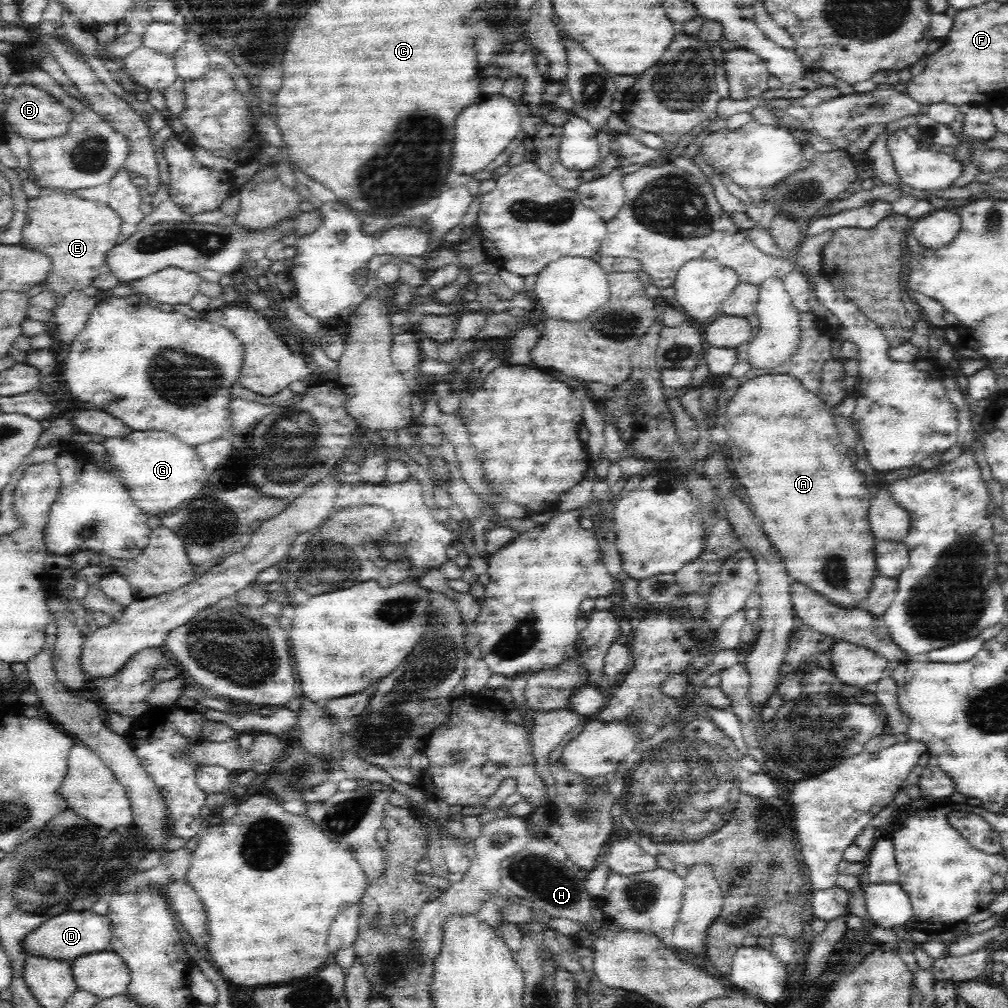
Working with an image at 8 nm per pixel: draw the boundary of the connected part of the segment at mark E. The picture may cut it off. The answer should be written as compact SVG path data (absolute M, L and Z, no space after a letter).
M45 192L37 198L28 200L26 210L28 222L23 226L21 245L25 249L41 252L50 258L52 268L46 281L49 290L57 294L58 302L64 292L72 288L82 288L92 284L92 280L105 268L108 251L118 244L122 219L106 203L90 201L74 194L62 192Z

